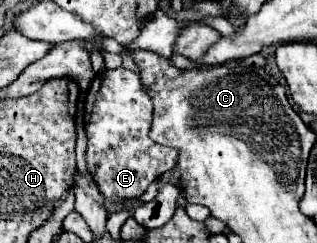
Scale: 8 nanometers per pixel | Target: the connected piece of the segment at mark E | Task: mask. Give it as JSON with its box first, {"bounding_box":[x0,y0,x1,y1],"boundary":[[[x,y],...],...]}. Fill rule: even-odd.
{"bounding_box":[84,67,178,199],"boundary":[[[118,67],[112,71],[102,71],[92,79],[84,109],[84,129],[88,135],[86,163],[92,179],[106,199],[138,199],[154,179],[176,167],[178,151],[154,143],[148,137],[150,119],[152,99],[142,87],[138,73]]]}

